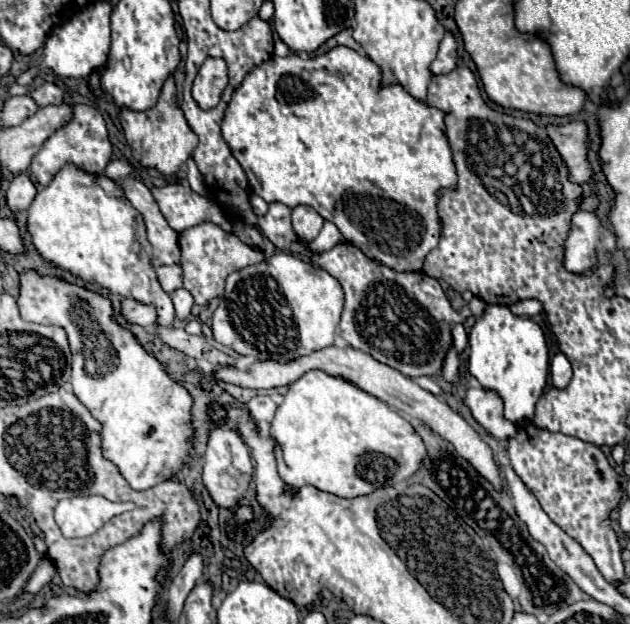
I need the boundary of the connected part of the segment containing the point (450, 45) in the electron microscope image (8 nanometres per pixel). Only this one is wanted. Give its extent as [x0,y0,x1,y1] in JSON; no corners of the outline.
[431,31,457,75]

